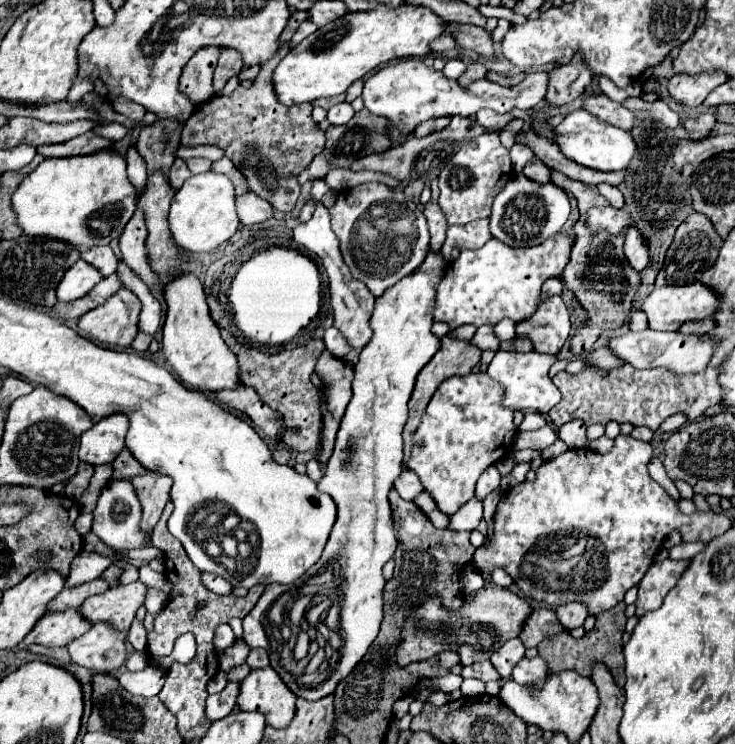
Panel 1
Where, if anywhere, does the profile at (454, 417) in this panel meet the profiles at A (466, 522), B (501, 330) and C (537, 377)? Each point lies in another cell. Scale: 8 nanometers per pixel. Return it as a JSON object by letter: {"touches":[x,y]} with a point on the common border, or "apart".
{"A":{"touches":[461,506]},"B":"apart","C":{"touches":[502,390]}}

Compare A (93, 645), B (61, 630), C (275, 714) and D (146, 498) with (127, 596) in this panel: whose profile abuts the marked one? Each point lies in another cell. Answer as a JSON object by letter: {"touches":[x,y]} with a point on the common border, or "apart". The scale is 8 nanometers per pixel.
{"A":{"touches":[111,625]},"B":{"touches":[84,618]},"C":"apart","D":"apart"}

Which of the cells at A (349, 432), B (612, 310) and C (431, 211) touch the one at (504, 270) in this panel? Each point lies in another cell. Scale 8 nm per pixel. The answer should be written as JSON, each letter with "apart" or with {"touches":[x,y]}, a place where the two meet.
{"A":{"touches":[435,293]},"B":{"touches":[568,261]},"C":"apart"}

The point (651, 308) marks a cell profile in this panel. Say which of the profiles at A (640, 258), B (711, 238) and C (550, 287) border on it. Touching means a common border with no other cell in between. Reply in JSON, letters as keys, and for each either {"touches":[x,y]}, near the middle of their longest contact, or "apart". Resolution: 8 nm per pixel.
{"A":"apart","B":{"touches":[677,284]},"C":"apart"}

